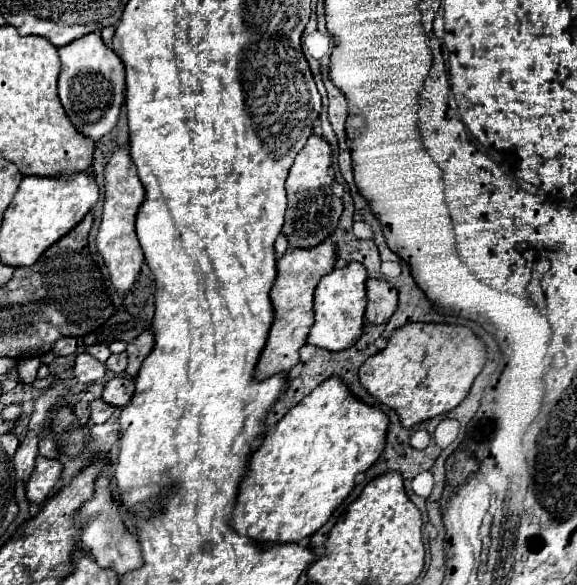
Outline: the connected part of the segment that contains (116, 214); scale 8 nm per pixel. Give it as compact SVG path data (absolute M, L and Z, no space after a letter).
M119 147L111 155L109 163L105 165L105 205L103 205L103 219L97 235L99 253L103 255L113 285L119 293L127 293L131 289L131 285L135 283L141 271L141 263L145 259L135 233L135 217L143 201L145 201L145 187L137 177L137 169L129 157L129 147Z

